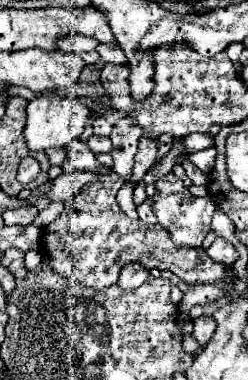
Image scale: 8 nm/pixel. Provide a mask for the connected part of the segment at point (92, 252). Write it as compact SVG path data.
M112 171L100 175L96 183L84 185L80 193L66 203L64 211L42 229L40 269L50 269L94 291L114 285L126 263L140 263L146 269L170 269L188 285L216 283L224 279L226 267L214 263L202 247L176 247L170 233L158 223L146 225L144 221L128 219L116 203L116 193L122 185L124 181Z

